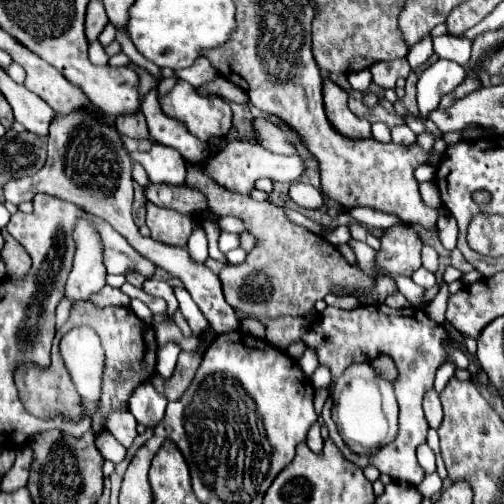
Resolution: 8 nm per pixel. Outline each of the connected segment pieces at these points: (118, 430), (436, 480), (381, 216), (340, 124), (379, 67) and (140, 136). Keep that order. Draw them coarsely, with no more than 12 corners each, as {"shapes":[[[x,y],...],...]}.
{"shapes":[[[113,412],[107,432],[129,448],[137,436],[131,412]],[[437,472],[427,474],[419,488],[425,498],[441,492]],[[351,208],[349,216],[367,228],[387,228],[397,216],[373,210]],[[323,82],[325,114],[341,136],[371,138],[371,124],[347,108],[347,92]],[[407,58],[373,64],[373,80],[395,88],[411,72]],[[119,116],[117,128],[135,140],[149,140],[145,116]]]}

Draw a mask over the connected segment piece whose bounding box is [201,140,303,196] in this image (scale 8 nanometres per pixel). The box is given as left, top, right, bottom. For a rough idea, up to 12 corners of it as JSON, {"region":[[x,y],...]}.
{"region":[[237,140],[201,170],[219,186],[251,196],[259,178],[295,182],[299,156]]}

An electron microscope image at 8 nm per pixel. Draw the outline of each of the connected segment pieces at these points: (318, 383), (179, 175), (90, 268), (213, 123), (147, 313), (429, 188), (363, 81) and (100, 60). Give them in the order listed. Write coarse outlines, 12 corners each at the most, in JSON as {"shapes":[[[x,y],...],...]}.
{"shapes":[[[319,364],[311,376],[315,388],[327,388],[331,382],[329,366]],[[155,144],[131,158],[153,184],[187,186],[183,156]],[[75,226],[75,260],[65,284],[73,304],[105,286],[99,234]],[[185,80],[161,110],[201,140],[231,128],[229,104]],[[133,298],[129,306],[140,320],[152,323],[153,314],[141,300]],[[432,181],[419,184],[425,204],[442,207],[437,184]],[[369,68],[348,75],[351,87],[365,92],[372,81]],[[97,40],[89,46],[89,60],[105,66],[109,56]]]}

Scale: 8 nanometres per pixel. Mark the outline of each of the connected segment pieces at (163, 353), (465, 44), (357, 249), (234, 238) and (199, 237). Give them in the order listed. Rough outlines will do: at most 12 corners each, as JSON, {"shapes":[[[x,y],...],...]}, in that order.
{"shapes":[[[168,342],[157,353],[157,374],[169,378],[181,348]],[[445,34],[433,38],[435,54],[465,66],[473,40]],[[349,240],[349,246],[355,252],[363,272],[377,276],[371,270],[375,250],[365,242]],[[221,232],[219,248],[229,252],[239,248],[239,234]],[[201,228],[187,242],[191,260],[203,264],[207,254],[207,236]]]}

